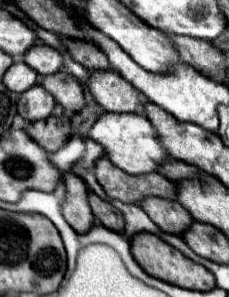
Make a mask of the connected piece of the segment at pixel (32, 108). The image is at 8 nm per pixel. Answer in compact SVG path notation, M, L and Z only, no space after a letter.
M35 84L33 88L29 88L27 92L23 92L17 100L17 112L33 122L33 120L43 120L51 116L51 110L55 108L55 100L49 92L45 92L43 86Z

